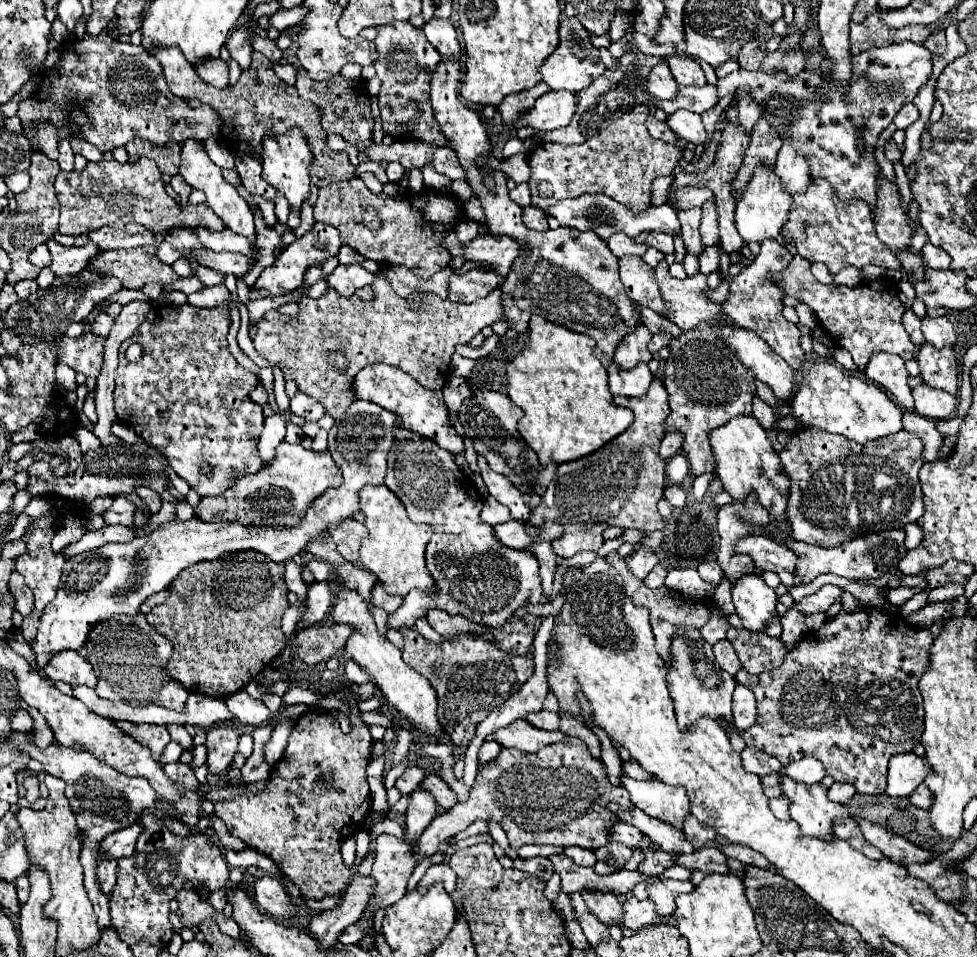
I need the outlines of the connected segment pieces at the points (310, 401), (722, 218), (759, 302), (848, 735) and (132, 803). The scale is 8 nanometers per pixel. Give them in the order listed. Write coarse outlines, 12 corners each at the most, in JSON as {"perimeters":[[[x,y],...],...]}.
{"perimeters":[[[299,391],[291,399],[291,411],[307,421],[319,421],[325,407]],[[727,111],[723,145],[701,175],[715,195],[721,247],[741,253],[745,241],[733,223],[731,185],[743,165],[749,137]],[[765,239],[721,305],[739,327],[763,325],[763,339],[793,369],[805,353],[783,317],[773,275],[791,255]],[[839,611],[757,699],[747,747],[857,793],[923,735],[945,619]],[[21,747],[67,783],[85,835],[85,889],[111,925],[97,883],[101,839],[159,807],[147,779],[125,777],[87,751]]]}

